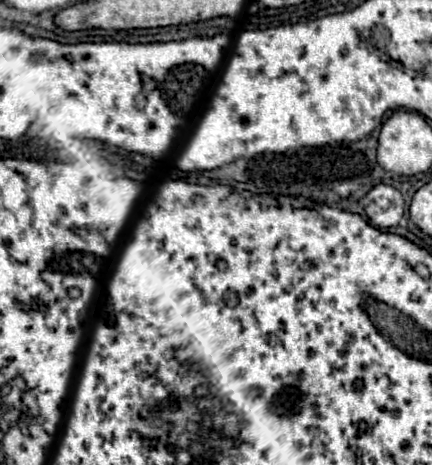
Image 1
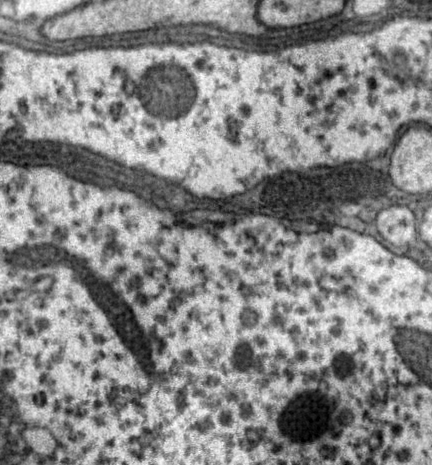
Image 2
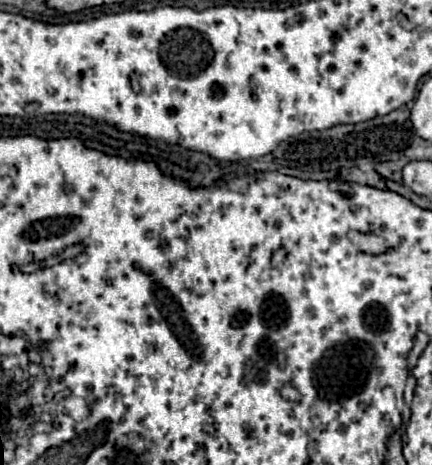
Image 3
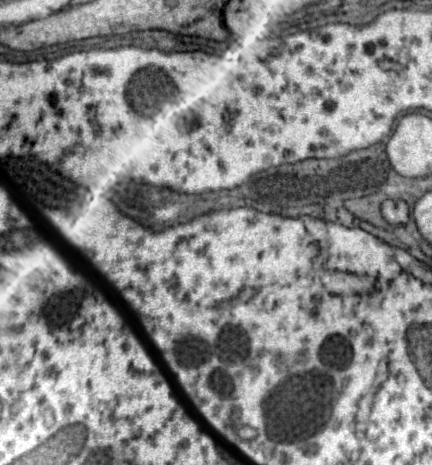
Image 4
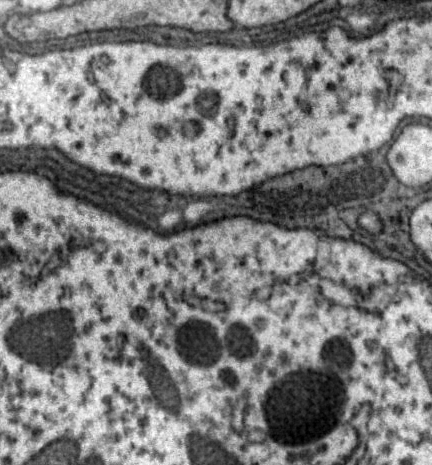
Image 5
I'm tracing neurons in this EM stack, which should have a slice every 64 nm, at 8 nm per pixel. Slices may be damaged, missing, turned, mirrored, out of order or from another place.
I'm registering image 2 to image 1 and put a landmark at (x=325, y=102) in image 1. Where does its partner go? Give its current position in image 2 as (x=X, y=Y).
(x=341, y=120)

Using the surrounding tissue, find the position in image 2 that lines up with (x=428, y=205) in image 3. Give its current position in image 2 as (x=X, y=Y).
(x=401, y=255)

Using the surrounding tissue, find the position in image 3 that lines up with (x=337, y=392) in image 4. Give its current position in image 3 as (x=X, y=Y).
(x=378, y=354)

